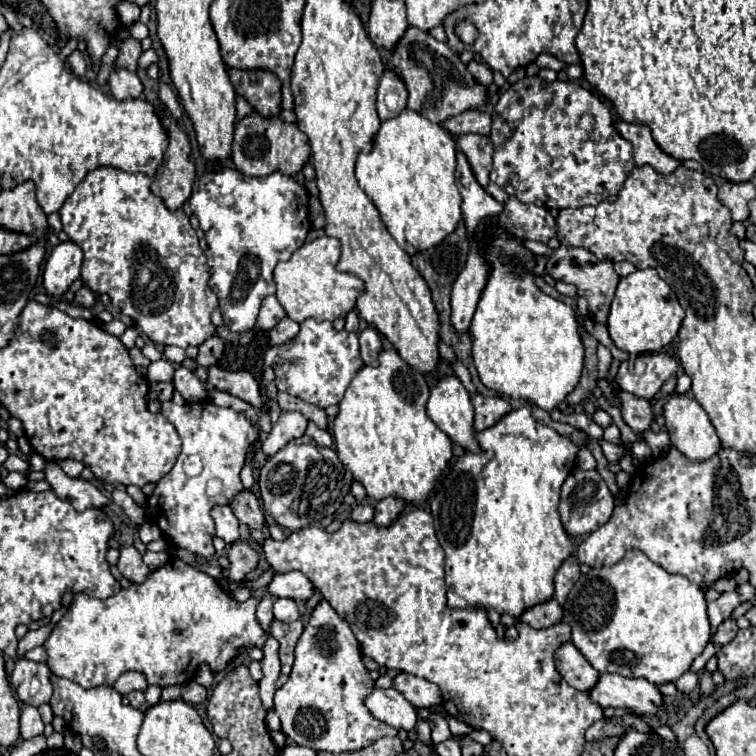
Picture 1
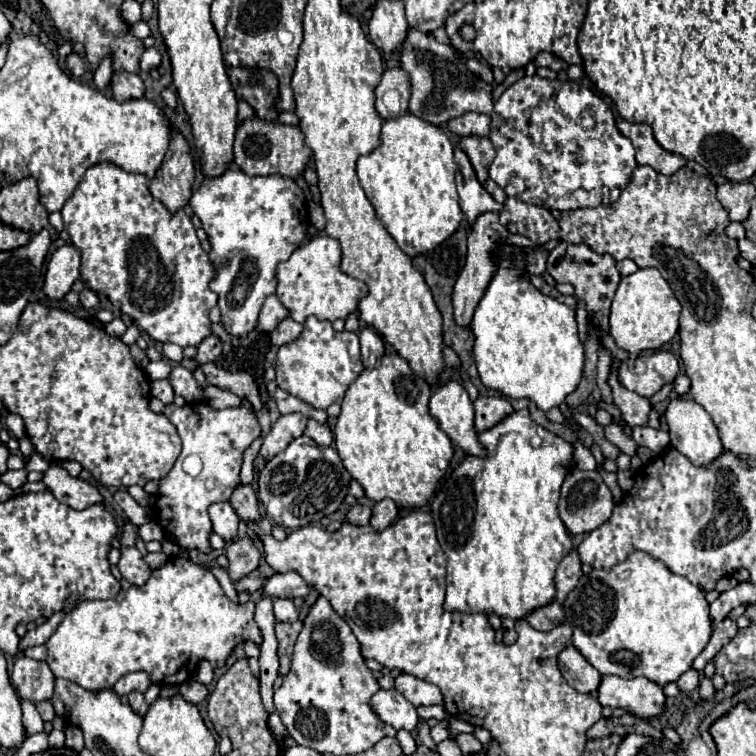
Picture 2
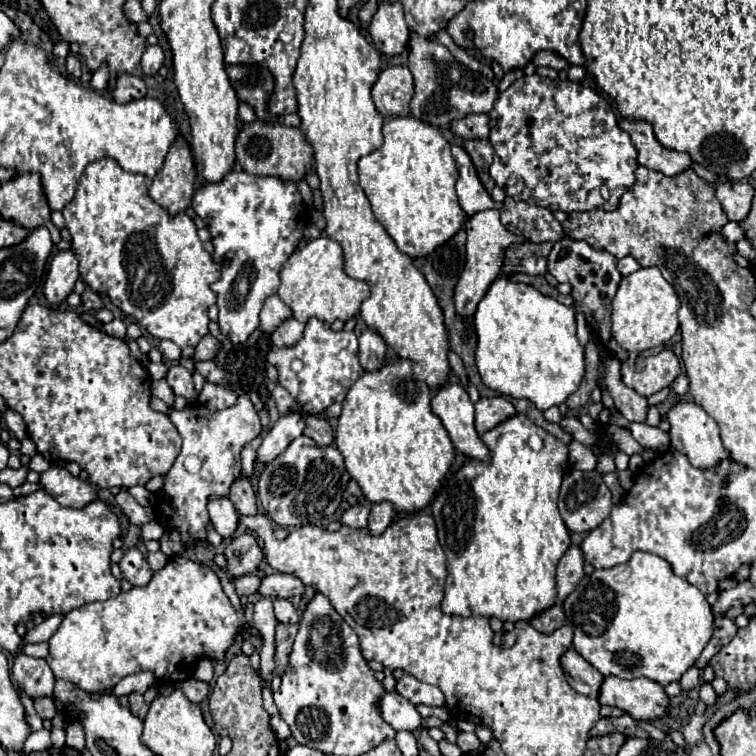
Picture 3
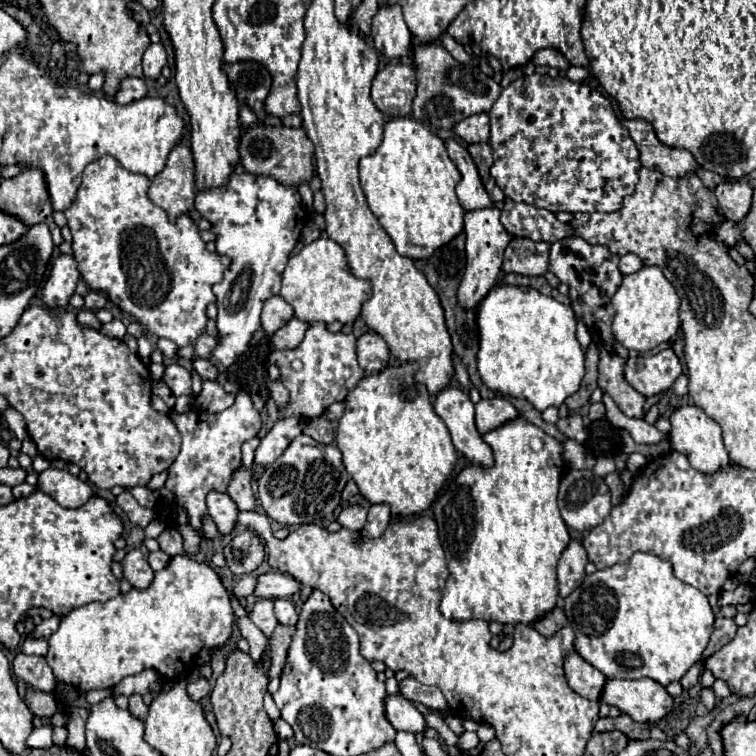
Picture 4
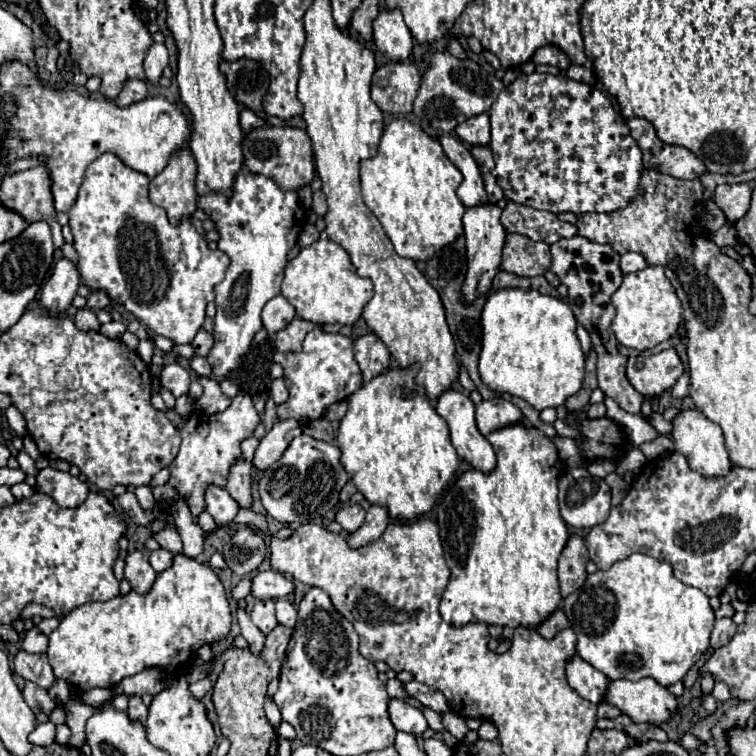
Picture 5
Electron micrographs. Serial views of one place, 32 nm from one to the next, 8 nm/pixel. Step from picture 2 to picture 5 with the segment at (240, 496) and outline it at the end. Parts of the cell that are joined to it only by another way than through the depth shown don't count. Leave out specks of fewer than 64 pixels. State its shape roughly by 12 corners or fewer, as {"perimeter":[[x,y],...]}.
{"perimeter":[[240,456],[230,468],[226,490],[240,504],[252,504],[252,464]]}

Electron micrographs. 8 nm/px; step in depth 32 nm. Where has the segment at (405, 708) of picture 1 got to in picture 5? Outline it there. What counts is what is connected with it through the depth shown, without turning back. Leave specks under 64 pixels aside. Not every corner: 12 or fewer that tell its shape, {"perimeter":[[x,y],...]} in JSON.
{"perimeter":[[392,698],[388,710],[396,730],[422,736],[424,714],[404,700]]}

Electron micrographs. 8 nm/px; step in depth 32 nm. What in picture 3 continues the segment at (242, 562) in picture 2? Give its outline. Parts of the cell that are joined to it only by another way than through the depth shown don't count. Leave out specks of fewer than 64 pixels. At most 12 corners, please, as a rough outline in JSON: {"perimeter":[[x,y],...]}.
{"perimeter":[[256,536],[232,538],[224,550],[232,576],[260,566],[264,552]]}

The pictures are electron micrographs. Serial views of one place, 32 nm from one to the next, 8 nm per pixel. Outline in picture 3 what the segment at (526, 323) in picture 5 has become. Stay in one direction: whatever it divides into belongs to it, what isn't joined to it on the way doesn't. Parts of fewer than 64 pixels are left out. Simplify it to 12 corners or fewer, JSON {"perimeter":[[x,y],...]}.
{"perimeter":[[502,274],[474,314],[484,386],[560,406],[576,312]]}

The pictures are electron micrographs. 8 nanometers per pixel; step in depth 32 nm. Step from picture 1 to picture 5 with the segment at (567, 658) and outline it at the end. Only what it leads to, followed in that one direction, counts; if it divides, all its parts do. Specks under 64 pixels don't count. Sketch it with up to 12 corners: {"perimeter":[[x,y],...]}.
{"perimeter":[[576,656],[568,684],[592,704],[604,702],[608,678]]}

